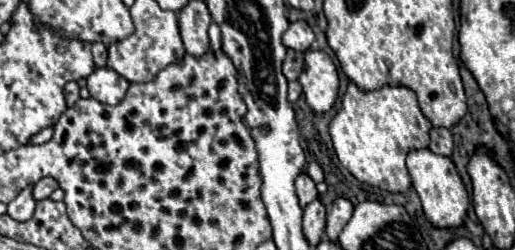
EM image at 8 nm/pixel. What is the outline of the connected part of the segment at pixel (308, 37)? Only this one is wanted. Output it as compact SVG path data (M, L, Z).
M296 21L290 23L288 31L282 37L282 43L286 49L294 49L294 51L306 51L314 41L314 33L312 29L306 25L306 21Z

